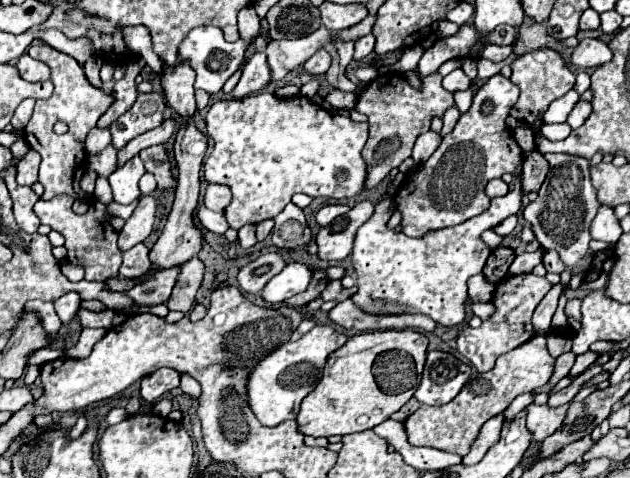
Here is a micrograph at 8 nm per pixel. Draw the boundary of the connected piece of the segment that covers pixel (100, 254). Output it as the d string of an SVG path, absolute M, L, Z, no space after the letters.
M54 196L52 200L38 200L34 204L34 212L40 218L42 224L48 224L52 230L60 232L66 238L66 250L68 250L68 260L72 264L80 264L86 270L86 280L104 282L108 276L118 276L118 268L122 264L122 250L118 248L118 232L108 226L108 232L104 228L108 214L104 212L104 204L94 200L90 204L90 210L84 216L78 216L72 212L72 196Z

